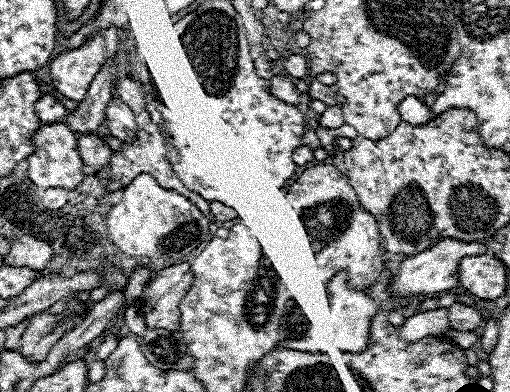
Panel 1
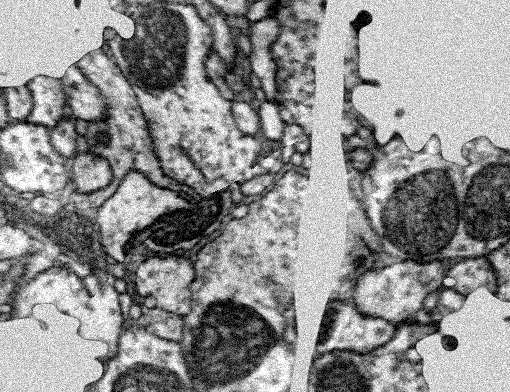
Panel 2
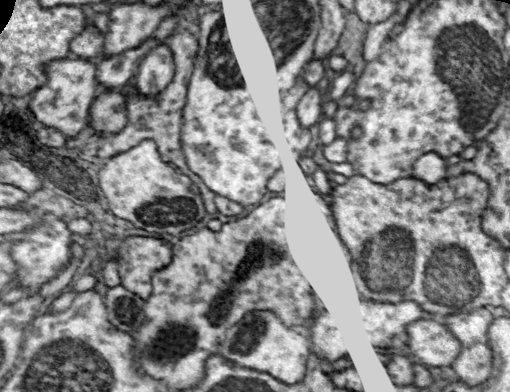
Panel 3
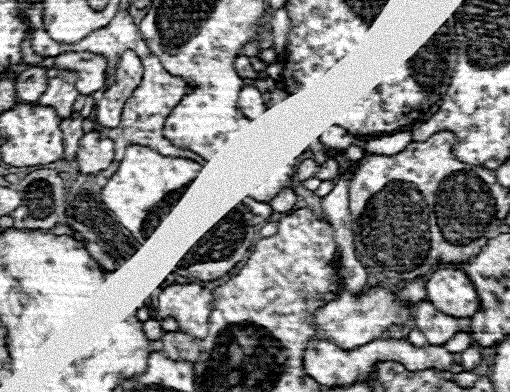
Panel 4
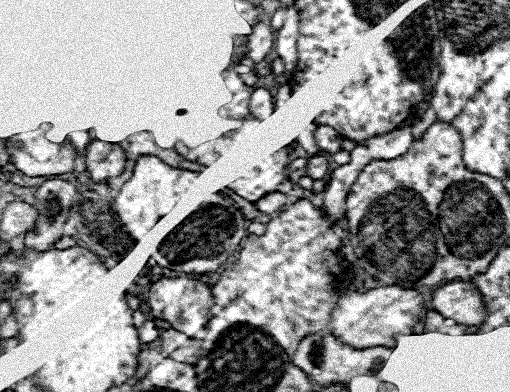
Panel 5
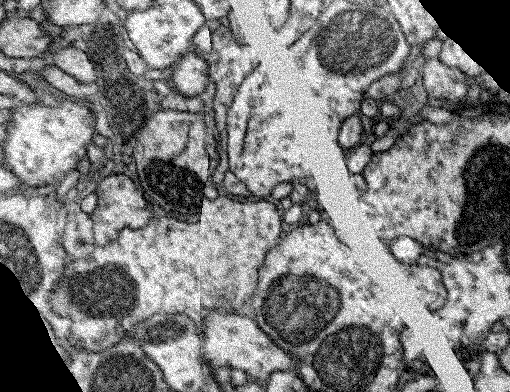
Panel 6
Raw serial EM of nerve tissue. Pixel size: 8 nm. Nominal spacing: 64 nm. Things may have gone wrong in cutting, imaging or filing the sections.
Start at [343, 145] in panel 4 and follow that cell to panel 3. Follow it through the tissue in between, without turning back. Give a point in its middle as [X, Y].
[336, 153]

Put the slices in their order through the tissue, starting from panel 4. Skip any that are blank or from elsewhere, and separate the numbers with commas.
4, 5, 2, 6, 3, 1

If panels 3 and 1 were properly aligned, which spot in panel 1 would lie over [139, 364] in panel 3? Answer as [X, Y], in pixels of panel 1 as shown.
[197, 391]

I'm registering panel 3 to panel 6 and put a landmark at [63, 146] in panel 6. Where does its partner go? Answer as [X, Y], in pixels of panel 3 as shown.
[57, 251]

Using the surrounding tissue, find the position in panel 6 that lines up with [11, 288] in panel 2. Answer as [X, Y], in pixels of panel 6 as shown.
[43, 83]

